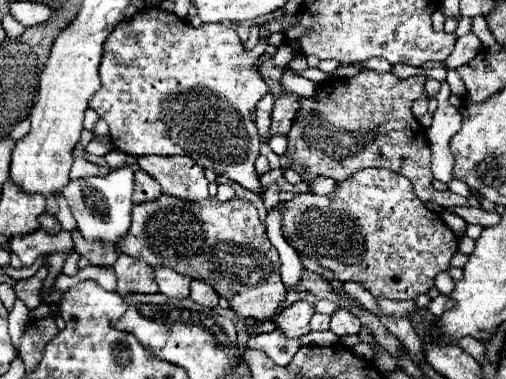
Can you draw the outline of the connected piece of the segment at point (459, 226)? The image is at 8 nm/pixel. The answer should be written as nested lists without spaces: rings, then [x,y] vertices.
[[[443,212],[441,218],[443,218],[443,222],[447,222],[447,226],[449,226],[457,236],[463,236],[463,234],[465,234],[467,222],[465,222],[463,218],[459,218],[457,214],[453,214],[453,212]]]

